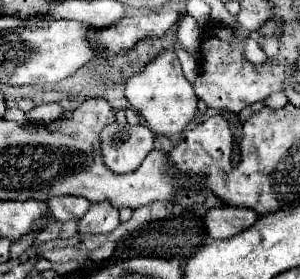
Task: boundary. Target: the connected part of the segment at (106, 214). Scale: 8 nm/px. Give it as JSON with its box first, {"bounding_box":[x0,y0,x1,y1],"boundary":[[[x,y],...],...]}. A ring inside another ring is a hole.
{"bounding_box":[78,203,120,235],"boundary":[[[106,203],[92,205],[90,211],[78,221],[78,233],[80,235],[98,235],[98,233],[110,233],[120,225],[118,211],[112,207],[106,207]]]}

